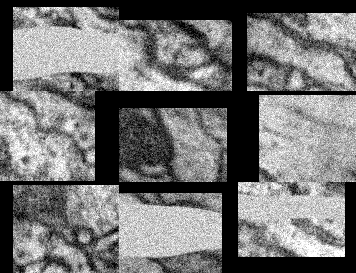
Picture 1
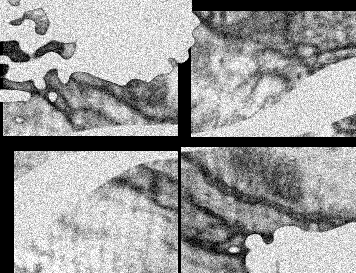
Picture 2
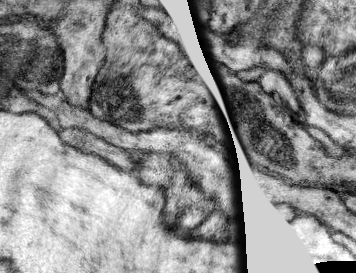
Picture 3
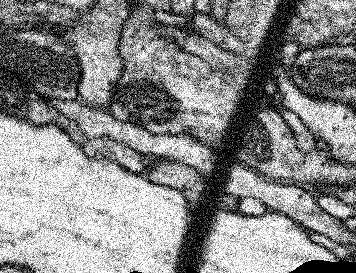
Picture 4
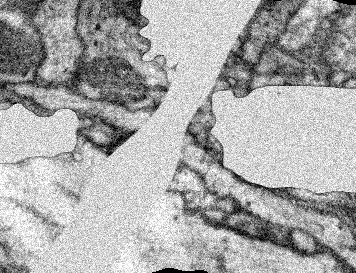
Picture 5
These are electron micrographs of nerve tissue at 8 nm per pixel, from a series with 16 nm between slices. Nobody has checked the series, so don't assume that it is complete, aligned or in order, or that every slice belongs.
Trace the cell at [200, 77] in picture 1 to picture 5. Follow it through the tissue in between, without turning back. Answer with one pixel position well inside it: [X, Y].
[241, 222]

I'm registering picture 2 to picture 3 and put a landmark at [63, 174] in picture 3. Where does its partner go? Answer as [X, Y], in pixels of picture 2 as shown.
[98, 207]

